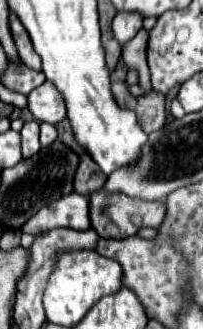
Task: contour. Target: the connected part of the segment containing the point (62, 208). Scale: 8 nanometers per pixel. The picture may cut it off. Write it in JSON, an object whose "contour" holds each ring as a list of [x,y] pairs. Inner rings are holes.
{"contour":[[[70,193],[60,201],[40,209],[32,219],[28,219],[22,227],[24,233],[38,233],[54,227],[70,227],[70,229],[90,229],[90,199],[78,193]]]}

